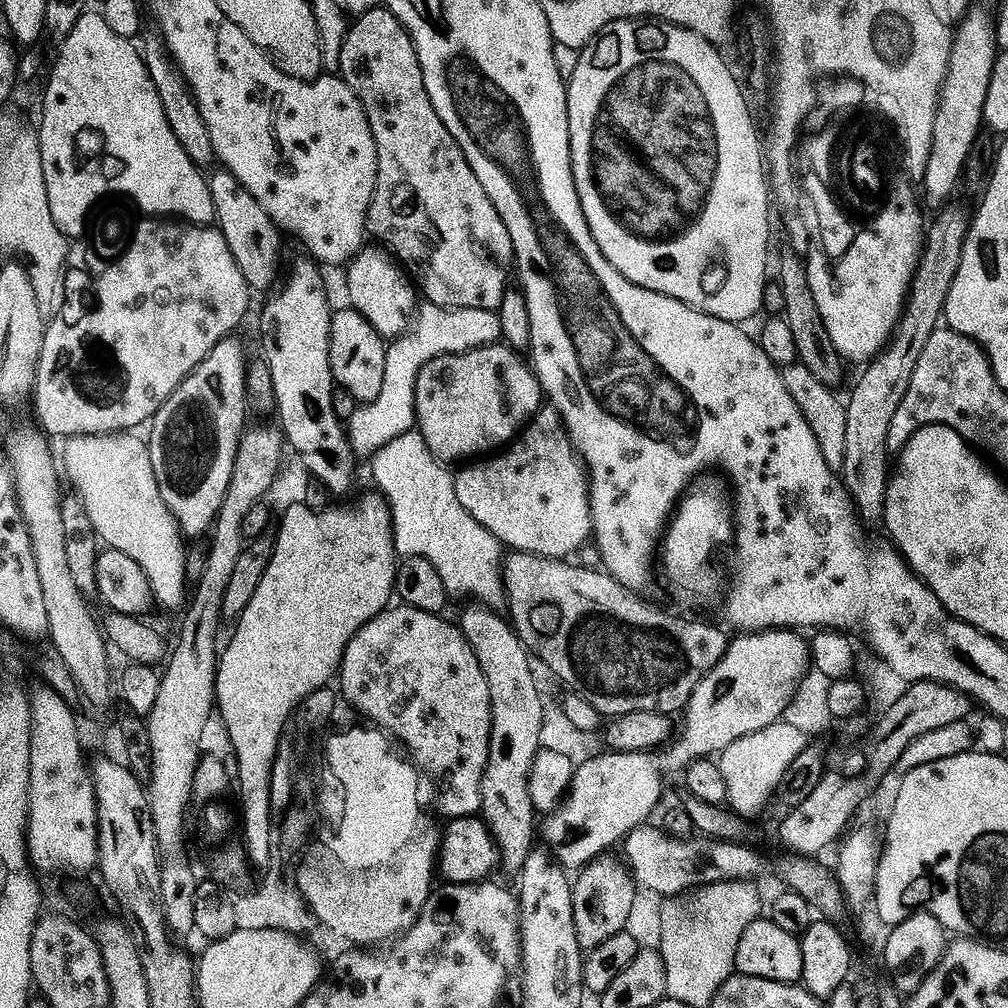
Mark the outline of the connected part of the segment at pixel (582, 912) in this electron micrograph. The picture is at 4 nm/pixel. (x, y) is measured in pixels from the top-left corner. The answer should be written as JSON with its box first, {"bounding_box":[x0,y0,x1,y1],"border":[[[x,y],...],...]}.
{"bounding_box":[571,854,638,950],"border":[[[601,854],[596,859],[585,864],[583,868],[575,873],[576,880],[571,881],[573,898],[574,930],[577,932],[577,941],[581,949],[589,950],[598,946],[608,938],[625,931],[629,927],[628,919],[632,916],[632,907],[636,904],[636,892],[638,885],[632,879],[632,873],[628,871],[628,865],[623,859],[610,856],[612,854]]]}

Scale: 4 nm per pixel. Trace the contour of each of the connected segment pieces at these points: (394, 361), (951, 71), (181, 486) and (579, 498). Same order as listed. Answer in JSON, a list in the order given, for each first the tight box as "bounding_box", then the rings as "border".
[{"bounding_box":[345,303,501,457],"border":[[[421,303],[415,310],[410,330],[387,345],[382,386],[376,399],[357,406],[346,421],[345,434],[357,457],[367,457],[390,439],[409,432],[415,425],[415,380],[428,360],[448,353],[466,352],[472,348],[497,343],[501,339],[499,318],[490,308],[447,308]]]},{"bounding_box":[922,7,998,204],"border":[[[969,7],[954,29],[952,49],[948,55],[948,70],[944,74],[944,82],[941,84],[938,93],[936,117],[932,119],[932,145],[930,146],[930,154],[928,155],[922,181],[922,187],[924,187],[924,192],[922,188],[922,196],[925,201],[928,199],[932,204],[940,204],[955,190],[956,183],[961,183],[968,151],[971,150],[971,143],[974,142],[975,136],[979,134],[982,127],[984,99],[986,98],[990,74],[997,55],[998,45],[993,13],[991,11],[988,13],[984,8]]]},{"bounding_box":[147,338,246,537],"border":[[[236,338],[219,340],[208,351],[206,358],[192,367],[191,372],[176,389],[158,406],[150,423],[147,425],[148,457],[154,470],[154,482],[158,486],[158,494],[162,502],[170,510],[180,528],[181,537],[203,537],[216,520],[218,510],[222,506],[222,498],[226,494],[226,486],[230,486],[230,474],[234,470],[234,454],[238,450],[240,434],[246,426],[244,420],[244,372],[246,357],[244,348]]]},{"bounding_box":[454,407,589,558],"border":[[[541,407],[507,447],[464,465],[454,476],[458,502],[497,536],[501,545],[518,552],[568,558],[587,540],[589,543],[588,474],[555,408]]]}]

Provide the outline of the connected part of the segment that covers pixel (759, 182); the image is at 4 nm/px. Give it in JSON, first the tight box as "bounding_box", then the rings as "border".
{"bounding_box":[566,18,770,322],"border":[[[644,18],[615,20],[607,24],[596,39],[579,49],[578,66],[574,66],[574,74],[566,82],[570,162],[586,226],[590,226],[590,234],[594,242],[598,242],[598,250],[602,250],[614,270],[630,278],[630,282],[646,286],[646,290],[678,298],[678,302],[688,304],[714,318],[745,322],[756,311],[761,311],[761,304],[766,297],[764,275],[768,272],[770,189],[766,179],[761,133],[756,133],[752,112],[744,101],[744,92],[740,89],[735,74],[728,69],[723,54],[716,48],[719,47],[713,41],[702,38],[702,34],[686,30],[677,24],[649,22]]]}

